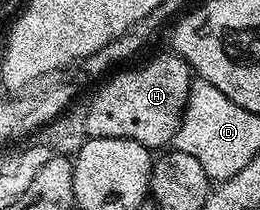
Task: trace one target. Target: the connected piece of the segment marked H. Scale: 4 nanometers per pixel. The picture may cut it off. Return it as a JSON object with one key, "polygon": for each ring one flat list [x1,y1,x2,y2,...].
{"polygon":[[167,51,163,57,152,58,139,69,130,68,134,67,110,75,115,77,108,78,95,91,90,106,84,109,87,138,130,137,151,151,157,150,157,145,169,146,174,132,182,124,182,112,186,110,192,84,190,64,177,53]]}

